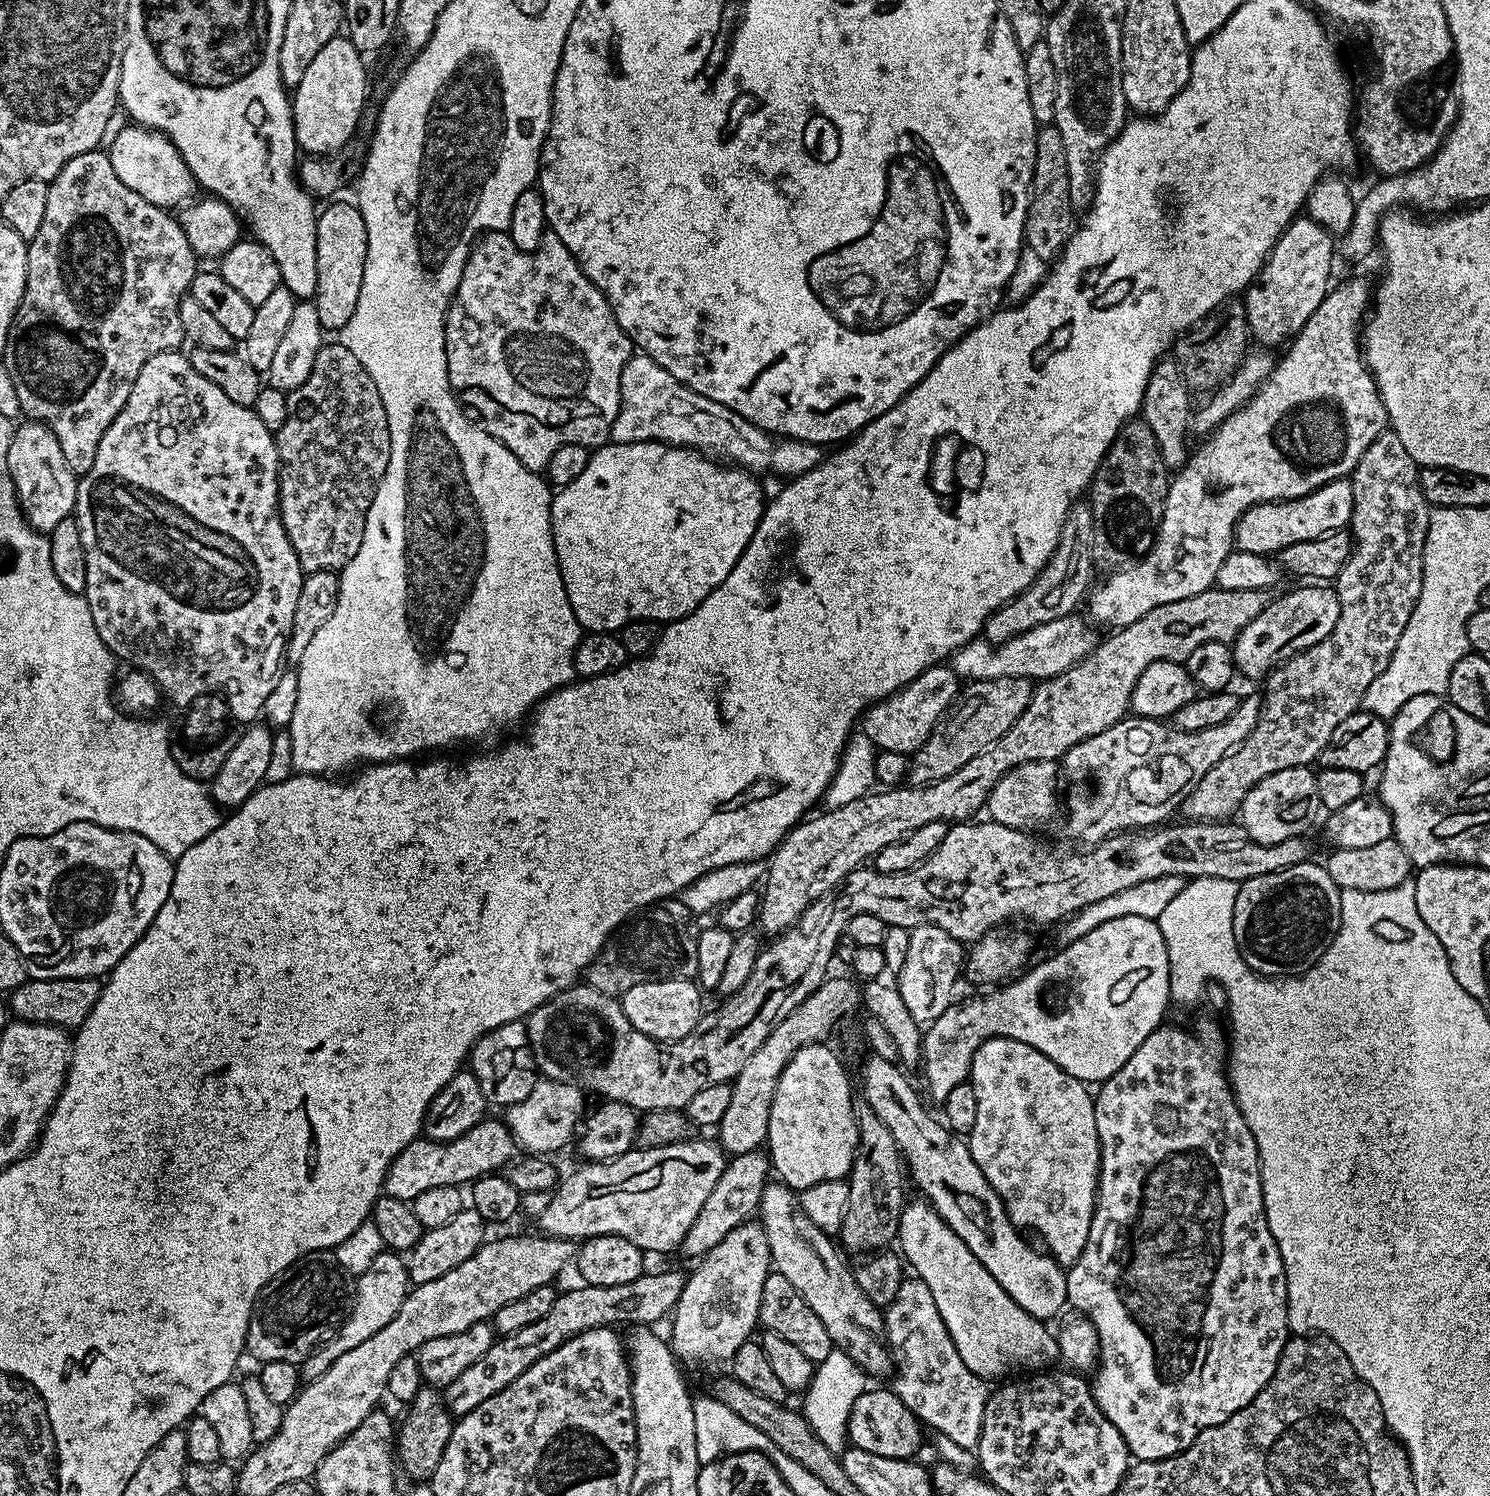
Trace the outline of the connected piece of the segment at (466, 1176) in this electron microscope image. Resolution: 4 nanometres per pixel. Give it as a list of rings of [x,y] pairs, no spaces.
[[[485,1118],[478,1126],[453,1140],[417,1138],[406,1146],[406,1150],[402,1150],[402,1154],[398,1154],[398,1158],[394,1158],[394,1162],[390,1162],[383,1195],[411,1202],[418,1198],[418,1194],[435,1190],[437,1186],[468,1186],[478,1177],[495,1173],[511,1164],[517,1152],[517,1142],[503,1119]]]

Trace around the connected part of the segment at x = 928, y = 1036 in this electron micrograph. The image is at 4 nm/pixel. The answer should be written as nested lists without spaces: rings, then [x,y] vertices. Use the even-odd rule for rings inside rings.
[[[1137,916],[1113,918],[1111,922],[1102,922],[1098,926],[1094,926],[1094,930],[1090,930],[1090,934],[1077,940],[1067,941],[1063,947],[1061,952],[1046,957],[1041,964],[1034,965],[1032,969],[1029,967],[1020,975],[1009,979],[1003,986],[997,987],[995,990],[985,991],[988,992],[985,996],[980,996],[977,1000],[968,1000],[965,1004],[954,1002],[940,1017],[927,1025],[926,1031],[923,1033],[923,1048],[920,1059],[922,1069],[924,1068],[924,1080],[928,1083],[928,1092],[936,1099],[936,1102],[945,1100],[954,1086],[969,1079],[974,1050],[978,1050],[978,1046],[984,1040],[989,1040],[991,1036],[1005,1036],[1026,1042],[1026,1046],[1034,1046],[1034,1050],[1046,1054],[1046,1058],[1050,1058],[1062,1070],[1066,1070],[1066,1074],[1085,1082],[1093,1082],[1092,1080],[1103,1082],[1109,1080],[1124,1065],[1126,1058],[1130,1058],[1130,1054],[1134,1054],[1134,1050],[1138,1050],[1138,1046],[1142,1046],[1142,1042],[1146,1042],[1146,1038],[1155,1028],[1161,1027],[1162,1021],[1165,1019],[1165,1017],[1163,1018],[1164,1011],[1170,1008],[1170,966],[1166,954],[1166,942],[1162,938],[1162,930],[1157,921]]]

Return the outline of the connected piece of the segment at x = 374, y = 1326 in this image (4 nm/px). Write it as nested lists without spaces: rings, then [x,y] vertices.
[[[383,1250],[378,1254],[374,1262],[370,1263],[370,1268],[357,1275],[355,1281],[355,1301],[347,1314],[347,1319],[335,1329],[331,1338],[325,1339],[303,1362],[302,1376],[305,1381],[316,1380],[322,1374],[326,1374],[326,1370],[330,1370],[333,1362],[342,1358],[342,1354],[346,1354],[346,1350],[354,1350],[358,1342],[366,1342],[366,1338],[378,1334],[378,1330],[382,1330],[382,1326],[386,1326],[386,1322],[390,1322],[390,1318],[398,1314],[402,1302],[410,1291],[405,1257],[391,1250]]]

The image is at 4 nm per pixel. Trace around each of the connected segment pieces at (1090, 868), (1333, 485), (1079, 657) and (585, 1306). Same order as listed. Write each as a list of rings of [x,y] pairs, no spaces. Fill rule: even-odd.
[[[984,818],[981,819],[981,824],[972,824],[976,822],[956,822],[951,825],[946,834],[946,838],[942,838],[942,846],[938,846],[938,850],[934,850],[934,854],[930,854],[930,858],[926,858],[918,866],[914,866],[905,872],[898,874],[882,874],[877,872],[875,867],[861,866],[855,868],[850,874],[846,874],[846,878],[842,878],[842,882],[838,882],[838,886],[834,886],[830,890],[826,890],[826,894],[822,894],[822,898],[818,898],[811,906],[804,911],[804,913],[790,925],[790,927],[781,932],[779,936],[775,937],[771,942],[765,943],[760,950],[760,956],[754,962],[754,968],[750,973],[746,982],[743,983],[742,988],[734,993],[733,996],[727,997],[723,1001],[721,1008],[716,1008],[712,1013],[701,1015],[698,1023],[694,1026],[694,1030],[690,1030],[690,1034],[686,1034],[686,1038],[681,1040],[655,1040],[646,1034],[642,1034],[642,1030],[638,1030],[630,1022],[630,1018],[626,1018],[624,1013],[624,1005],[617,997],[607,996],[598,990],[587,986],[573,986],[559,992],[556,996],[550,997],[542,1006],[534,1009],[529,1016],[526,1017],[526,1027],[528,1030],[528,1044],[532,1048],[532,1057],[536,1060],[536,1067],[541,1073],[549,1080],[557,1080],[558,1082],[569,1082],[570,1074],[568,1074],[568,1063],[572,1060],[572,1068],[576,1071],[574,1076],[575,1083],[579,1084],[581,1088],[587,1090],[589,1093],[597,1092],[600,1098],[605,1101],[617,1100],[623,1104],[631,1104],[636,1109],[637,1113],[643,1114],[645,1112],[653,1112],[654,1110],[666,1110],[667,1108],[679,1108],[681,1110],[687,1109],[690,1098],[694,1098],[694,1094],[698,1094],[698,1090],[706,1090],[706,1086],[718,1086],[719,1084],[726,1084],[732,1082],[737,1074],[742,1070],[754,1052],[762,1046],[766,1038],[770,1037],[770,1032],[795,1007],[814,994],[824,980],[830,976],[828,967],[834,964],[834,957],[836,954],[836,947],[838,946],[838,938],[845,935],[848,931],[848,923],[850,918],[854,918],[857,914],[874,914],[880,916],[882,922],[886,925],[894,927],[904,927],[909,930],[922,926],[923,924],[933,924],[942,930],[946,930],[946,934],[950,934],[950,938],[959,940],[961,942],[975,942],[983,938],[988,932],[999,929],[1007,920],[1029,920],[1032,924],[1054,924],[1067,921],[1069,918],[1081,912],[1086,906],[1094,906],[1094,902],[1100,901],[1101,898],[1107,898],[1118,894],[1122,890],[1127,890],[1129,886],[1138,886],[1138,882],[1146,882],[1149,878],[1160,878],[1162,876],[1183,876],[1185,878],[1195,878],[1198,876],[1205,876],[1206,878],[1226,878],[1227,880],[1234,880],[1243,882],[1250,878],[1258,878],[1262,874],[1274,874],[1278,870],[1286,870],[1290,866],[1298,866],[1305,863],[1309,859],[1308,856],[1312,852],[1312,844],[1308,841],[1307,835],[1295,836],[1294,838],[1286,838],[1282,842],[1274,842],[1273,844],[1260,844],[1254,838],[1250,838],[1250,834],[1245,830],[1243,824],[1239,822],[1179,822],[1180,824],[1172,824],[1173,822],[1165,823],[1163,826],[1153,827],[1151,830],[1132,830],[1127,834],[1117,834],[1108,836],[1101,844],[1089,847],[1087,850],[1076,850],[1080,852],[1059,852],[1056,848],[1051,848],[1048,844],[1039,844],[1035,840],[1035,835],[1029,834],[1027,831],[1019,828],[1011,828],[1010,826],[1002,826],[996,824],[993,820]],[[600,1028],[604,1031],[604,1036],[608,1039],[608,1053],[604,1056],[604,1061],[600,1064]]]
[[[1348,478],[1330,482],[1297,500],[1275,500],[1269,504],[1259,504],[1246,510],[1246,514],[1242,514],[1242,518],[1236,523],[1234,548],[1235,551],[1246,554],[1272,556],[1281,552],[1286,546],[1294,546],[1294,542],[1310,542],[1314,538],[1322,538],[1322,534],[1330,534],[1339,528],[1348,528],[1352,522],[1353,510],[1354,486]]]
[[[1073,614],[1054,618],[1054,622],[1034,626],[1034,630],[1026,630],[1026,634],[1018,634],[1018,638],[1010,638],[1004,644],[995,646],[983,638],[977,638],[952,653],[950,666],[964,682],[998,678],[1026,678],[1033,682],[1049,680],[1070,670],[1096,649],[1097,629],[1081,616]]]
[[[656,1272],[653,1276],[645,1274],[634,1278],[634,1282],[626,1282],[626,1286],[584,1284],[569,1292],[561,1291],[546,1318],[534,1322],[534,1326],[526,1326],[526,1330],[500,1336],[492,1348],[478,1362],[474,1362],[474,1366],[462,1370],[462,1374],[458,1374],[454,1382],[446,1385],[448,1411],[456,1418],[470,1414],[474,1406],[482,1406],[486,1398],[494,1398],[498,1390],[506,1390],[506,1386],[510,1386],[510,1382],[514,1382],[514,1378],[518,1378],[522,1370],[534,1366],[538,1358],[550,1354],[550,1350],[562,1346],[562,1342],[566,1342],[571,1336],[595,1328],[620,1326],[616,1324],[656,1326],[664,1315],[667,1317],[675,1309],[678,1298],[682,1298],[685,1279],[685,1273]]]

